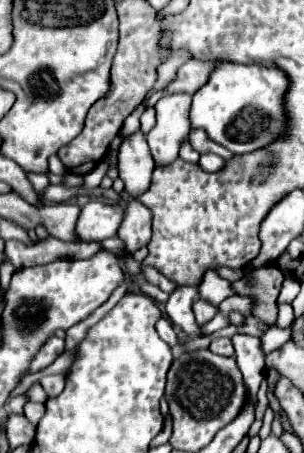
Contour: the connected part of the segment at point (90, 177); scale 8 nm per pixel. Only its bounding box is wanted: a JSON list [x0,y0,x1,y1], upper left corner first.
[84,159,108,187]

